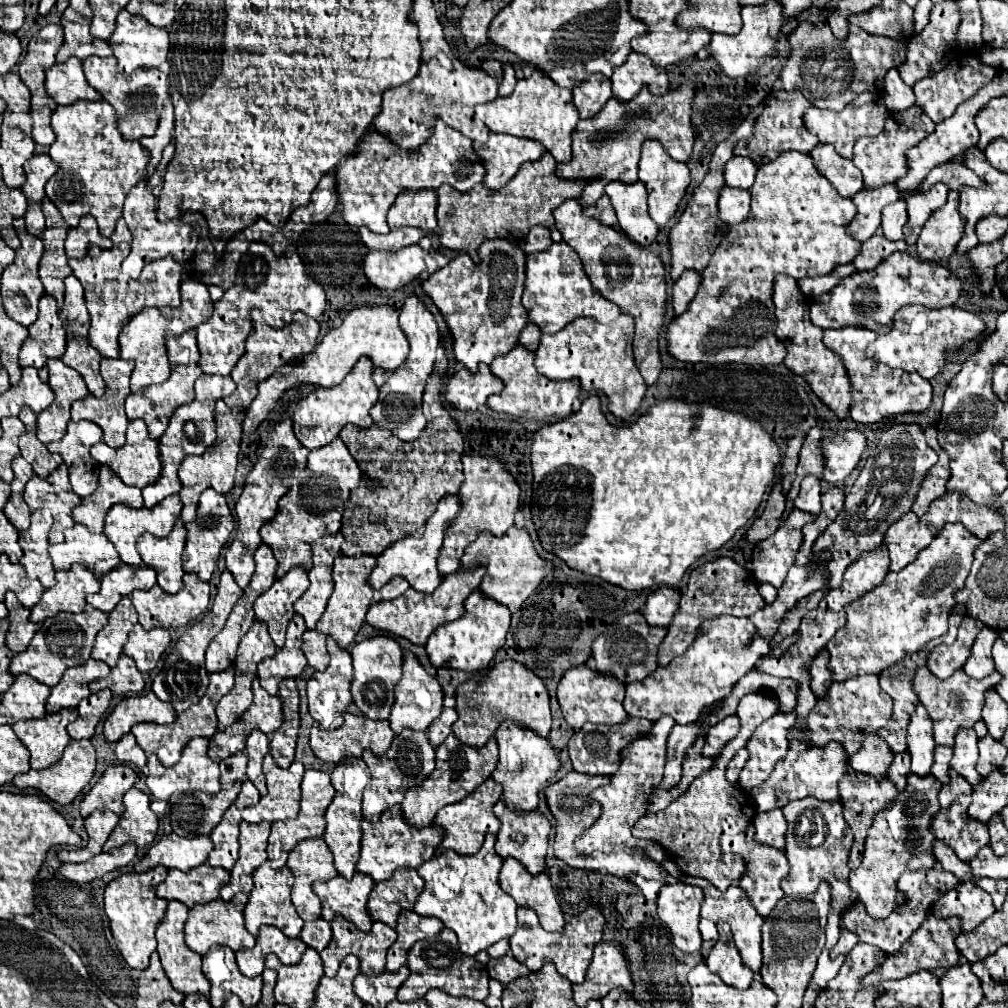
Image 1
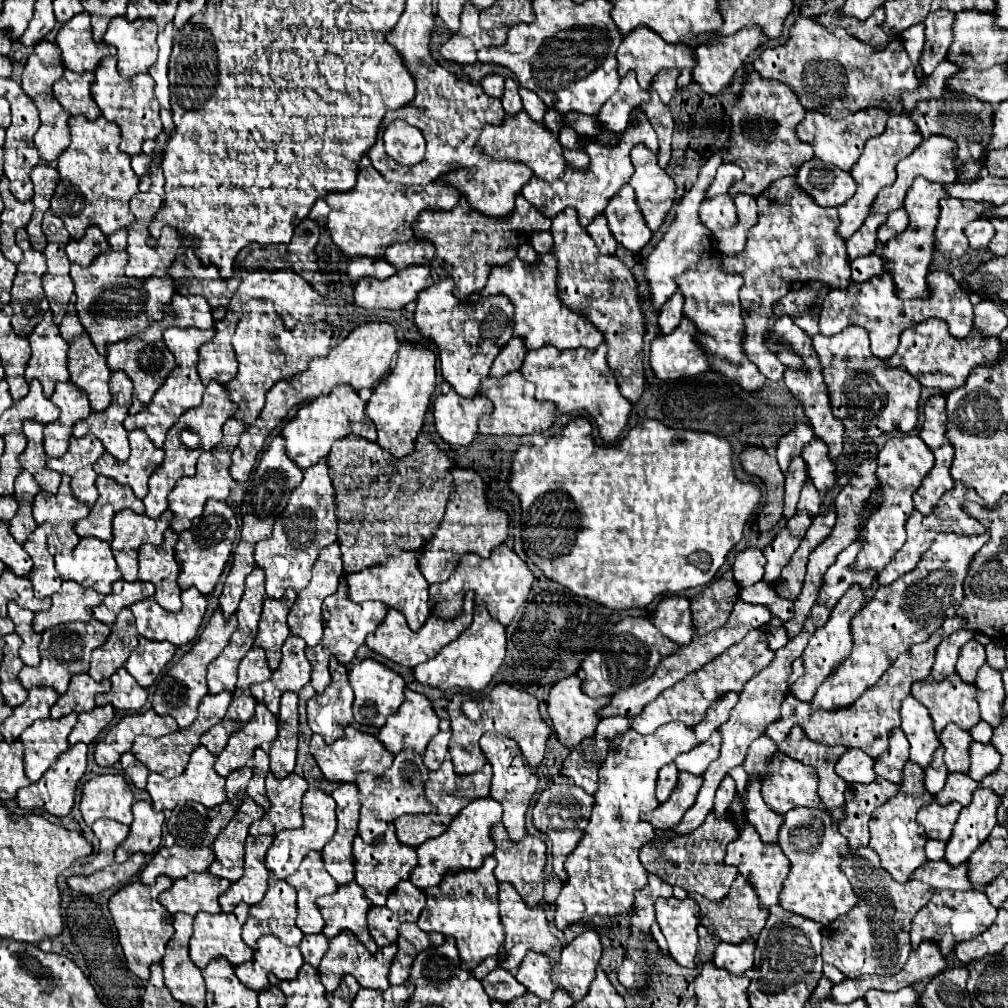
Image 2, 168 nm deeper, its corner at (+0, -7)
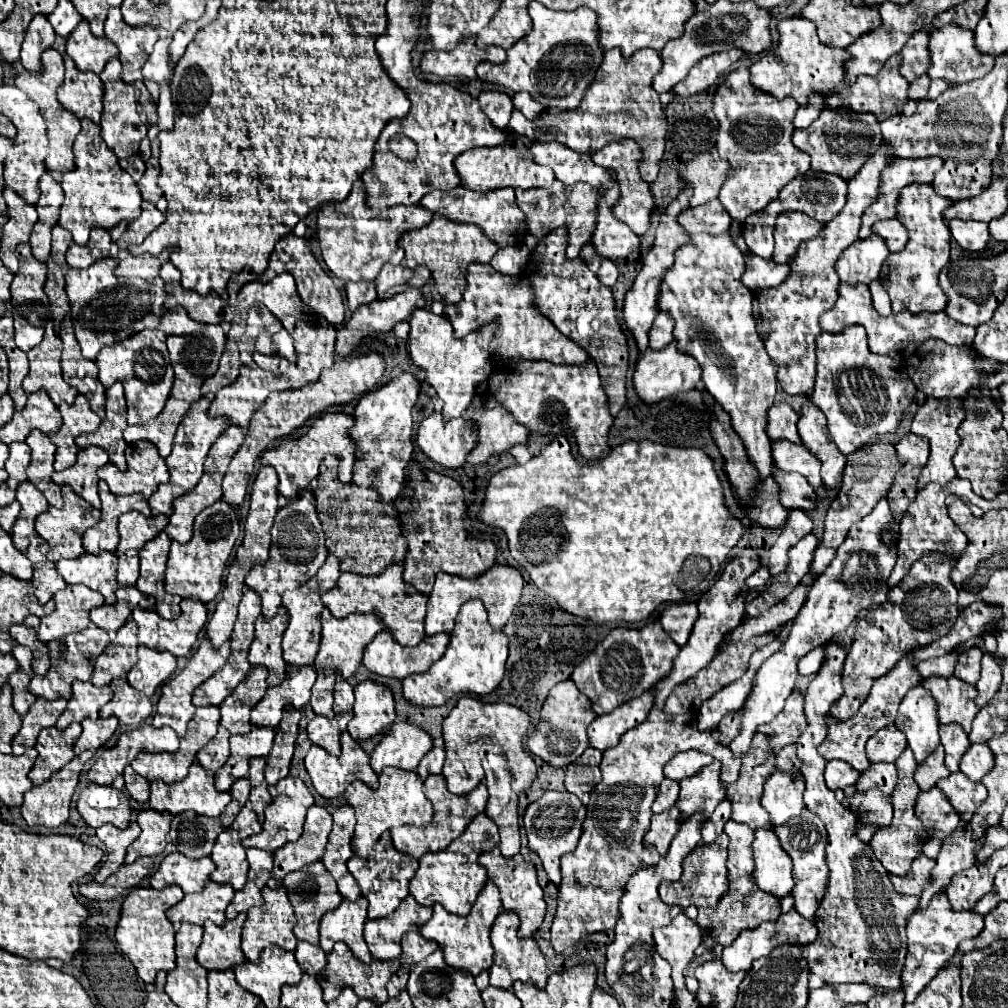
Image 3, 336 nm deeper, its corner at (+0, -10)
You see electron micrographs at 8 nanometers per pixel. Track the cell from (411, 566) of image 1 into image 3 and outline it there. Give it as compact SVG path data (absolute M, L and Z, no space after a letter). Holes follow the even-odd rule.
M394 563L382 575L364 577L364 575L354 575L354 573L342 573L336 587L322 595L322 603L336 617L346 617L350 613L374 613L384 621L384 625L392 631L398 643L414 647L426 637L426 631L424 631L426 597L406 587L402 571L404 567L400 563Z

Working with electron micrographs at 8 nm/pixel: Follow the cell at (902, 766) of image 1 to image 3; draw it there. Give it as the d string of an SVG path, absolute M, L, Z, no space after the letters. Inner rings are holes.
M894 725L878 731L866 743L866 755L870 763L894 763L906 749L906 737Z

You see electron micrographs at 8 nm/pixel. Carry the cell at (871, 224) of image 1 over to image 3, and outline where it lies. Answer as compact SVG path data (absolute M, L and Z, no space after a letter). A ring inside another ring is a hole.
M880 235L854 241L836 261L836 273L844 283L870 283L878 279L882 263L888 257L888 247Z

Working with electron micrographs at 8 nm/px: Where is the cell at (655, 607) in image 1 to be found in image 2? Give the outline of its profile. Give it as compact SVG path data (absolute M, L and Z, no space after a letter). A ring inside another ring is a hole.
M682 596L664 598L654 612L654 626L676 644L692 642L692 618L690 618L690 602Z

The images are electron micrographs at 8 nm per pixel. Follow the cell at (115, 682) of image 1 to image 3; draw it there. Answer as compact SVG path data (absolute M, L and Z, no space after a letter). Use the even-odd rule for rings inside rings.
M114 679L110 687L114 691L114 697L102 707L100 717L116 715L120 723L138 725L152 713L152 701L140 691L134 691L134 687L126 683L126 679Z

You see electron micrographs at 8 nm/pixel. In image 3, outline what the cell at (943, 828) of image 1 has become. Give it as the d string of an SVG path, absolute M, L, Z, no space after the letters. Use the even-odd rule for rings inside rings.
M934 787L930 791L922 791L916 803L916 817L924 823L930 837L944 841L958 825L960 817L954 807L948 803L944 793Z

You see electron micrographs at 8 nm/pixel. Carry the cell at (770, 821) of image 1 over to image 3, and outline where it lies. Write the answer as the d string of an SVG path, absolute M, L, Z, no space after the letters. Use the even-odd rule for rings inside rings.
M762 733L754 735L754 743L746 755L742 755L742 769L740 769L740 779L732 785L726 787L726 797L732 801L732 819L738 823L746 823L752 831L756 829L772 829L770 815L766 815L766 809L760 803L762 797L762 785L766 777L774 771L774 751L766 745L766 737Z

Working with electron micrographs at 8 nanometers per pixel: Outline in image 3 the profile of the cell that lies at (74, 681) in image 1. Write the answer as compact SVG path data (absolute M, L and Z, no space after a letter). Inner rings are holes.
M74 681L72 683L72 697L68 699L66 711L58 717L56 727L66 729L70 723L80 723L84 717L98 719L98 711L104 703L112 699L110 687L94 687L90 681Z

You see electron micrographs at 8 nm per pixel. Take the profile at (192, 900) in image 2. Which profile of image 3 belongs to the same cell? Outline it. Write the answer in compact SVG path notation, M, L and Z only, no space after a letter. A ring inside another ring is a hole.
M210 881L210 883L206 883L206 887L200 893L184 895L184 899L180 903L176 903L174 907L170 907L170 911L166 911L166 915L174 925L180 925L184 921L202 925L206 919L214 921L216 925L222 925L226 921L224 909L232 897L234 897L232 887Z

